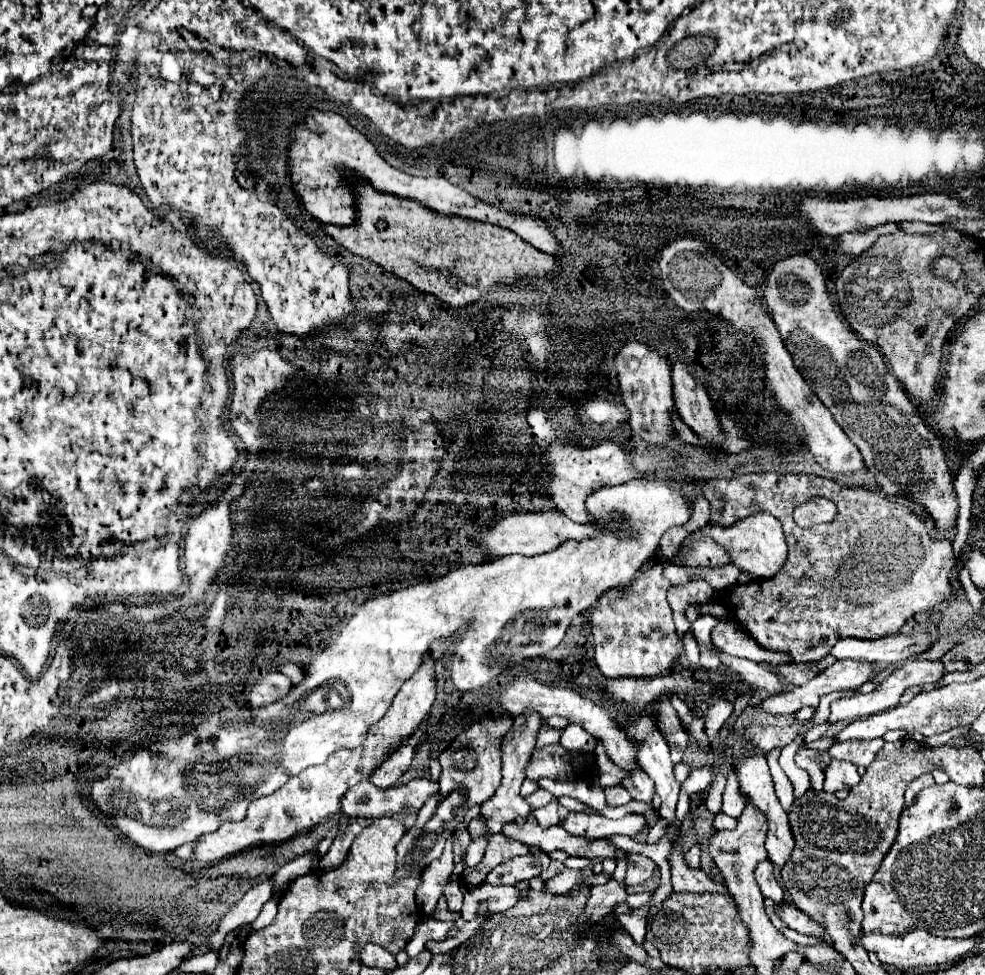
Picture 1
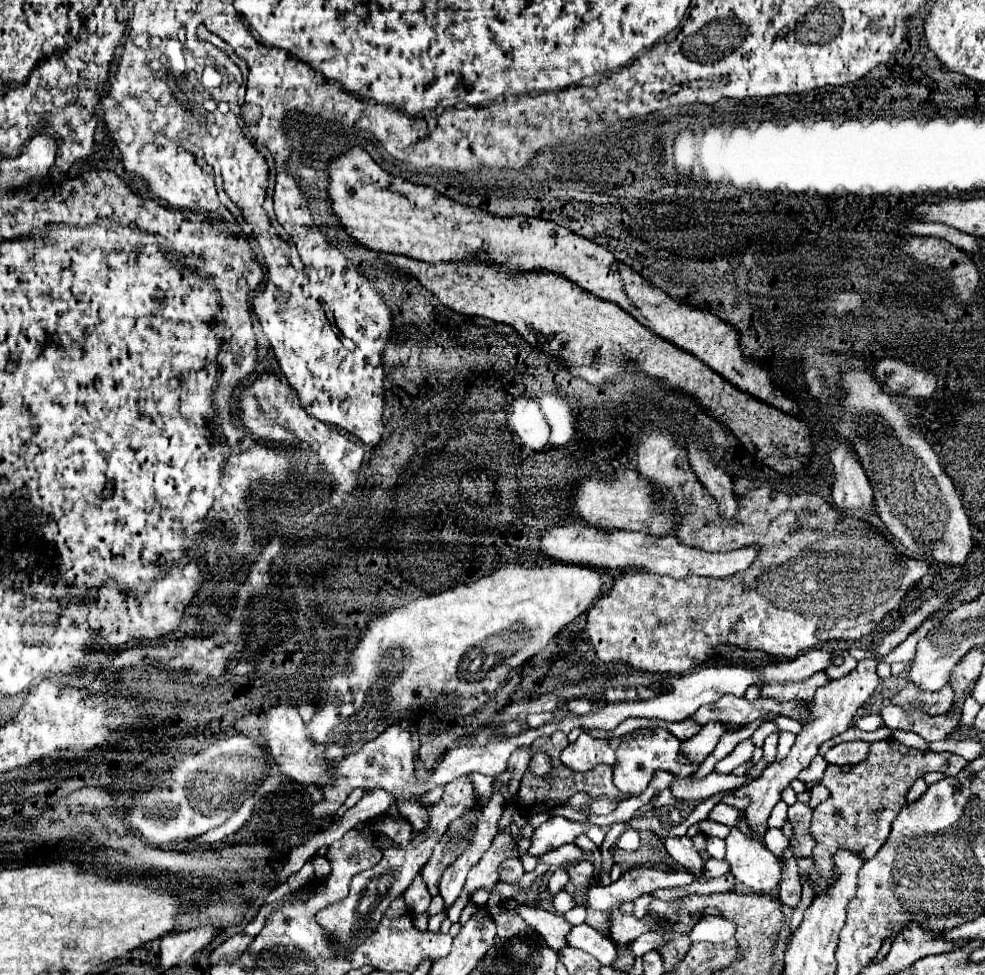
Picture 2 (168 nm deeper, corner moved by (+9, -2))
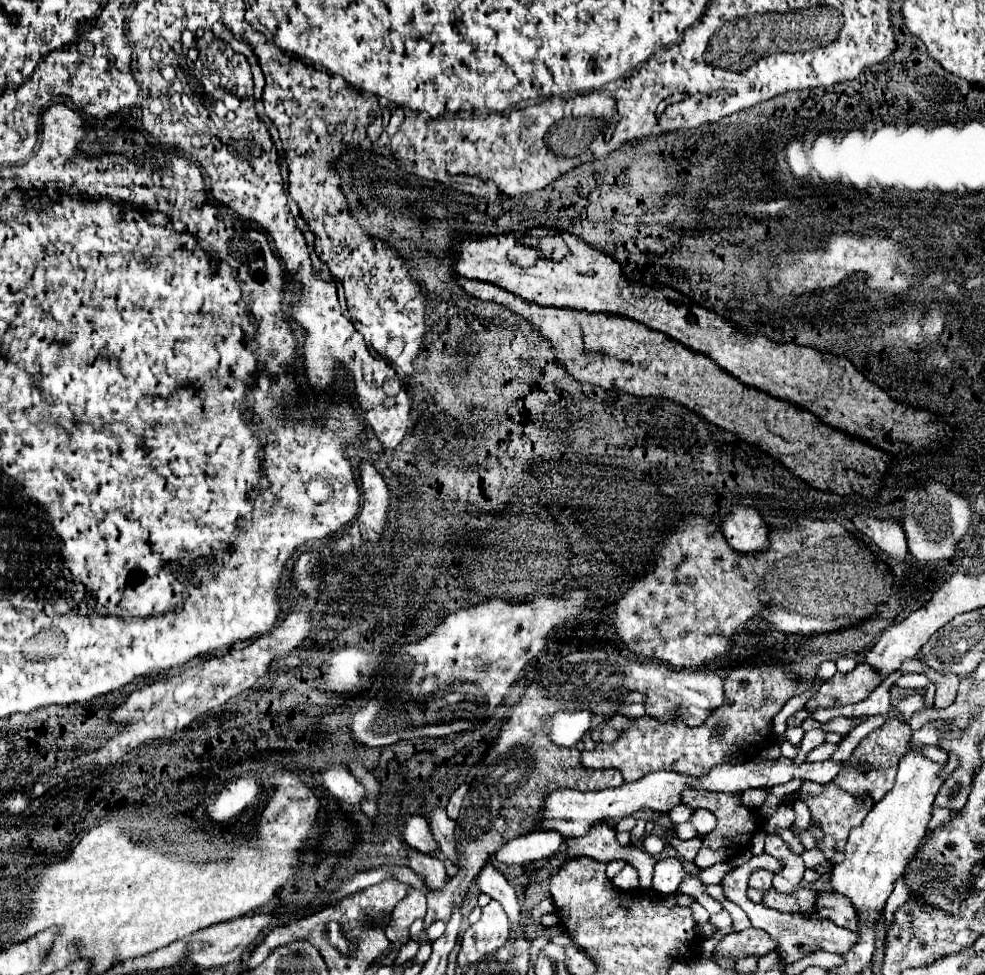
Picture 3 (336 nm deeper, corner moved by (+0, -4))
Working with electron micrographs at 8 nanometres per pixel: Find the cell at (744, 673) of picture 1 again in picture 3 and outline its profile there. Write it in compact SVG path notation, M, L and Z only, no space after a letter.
M860 662L850 674L846 674L846 684L834 684L826 682L822 688L814 694L814 698L806 704L806 710L812 712L816 706L826 706L832 708L836 702L838 704L850 704L850 702L860 702L870 696L874 688L878 688L886 678L866 662Z

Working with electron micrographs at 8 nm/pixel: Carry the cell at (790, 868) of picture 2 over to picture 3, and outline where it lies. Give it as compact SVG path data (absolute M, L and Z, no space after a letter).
M822 894L818 898L818 910L812 914L816 918L830 918L834 924L848 928L852 932L858 930L856 926L856 910L852 910L852 904L842 894Z

